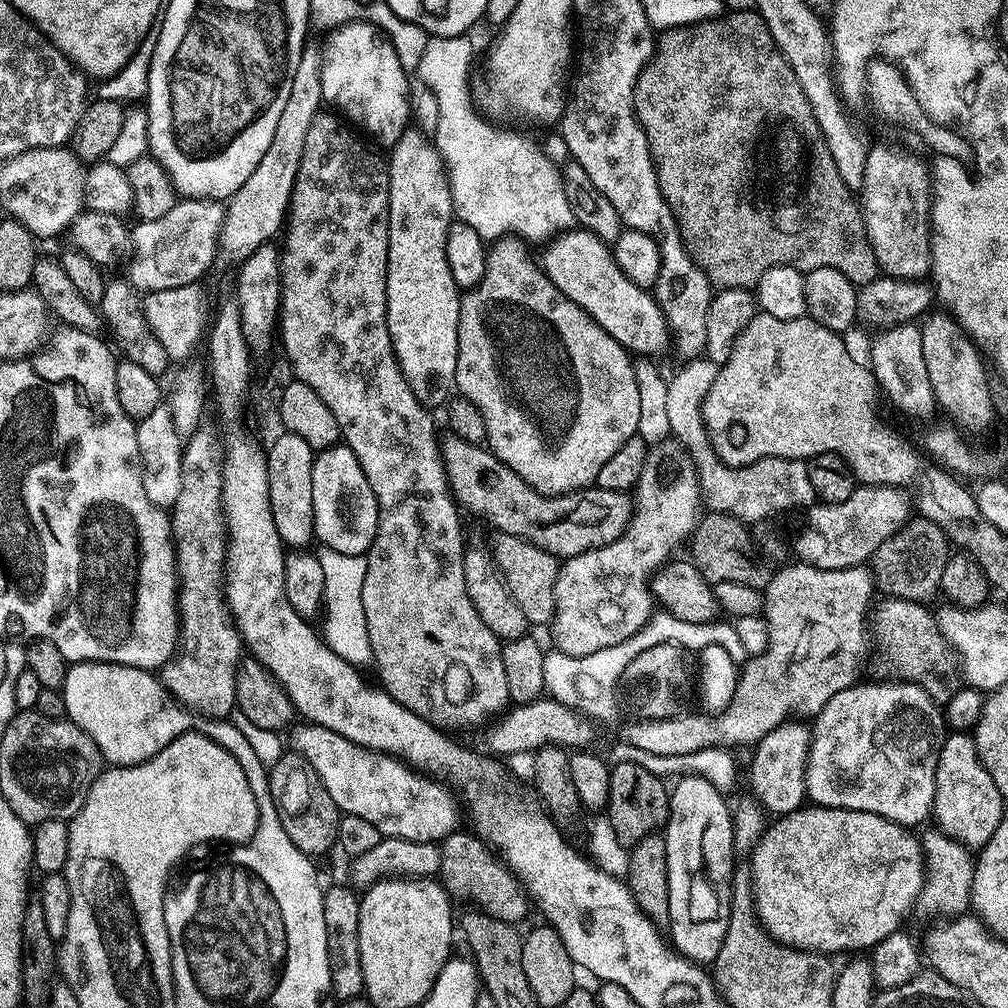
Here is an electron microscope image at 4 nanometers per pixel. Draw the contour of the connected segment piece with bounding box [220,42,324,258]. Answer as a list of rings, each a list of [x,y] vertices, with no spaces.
[[[305,43],[302,58],[294,70],[294,82],[290,82],[290,95],[282,109],[282,118],[278,118],[278,127],[274,129],[274,138],[270,138],[270,147],[262,154],[262,162],[246,178],[244,185],[227,201],[224,225],[220,231],[220,248],[223,251],[237,252],[240,258],[254,254],[258,246],[269,243],[276,231],[281,231],[286,213],[292,203],[292,192],[299,174],[302,154],[306,146],[306,134],[310,134],[310,122],[321,115],[324,95],[322,94],[322,60],[324,54],[321,45]]]

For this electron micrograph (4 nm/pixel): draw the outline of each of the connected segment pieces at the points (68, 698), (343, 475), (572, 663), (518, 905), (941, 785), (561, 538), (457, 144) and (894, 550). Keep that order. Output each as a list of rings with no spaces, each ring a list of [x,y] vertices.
[[[76,662],[69,667],[62,693],[67,719],[77,724],[96,743],[101,757],[112,766],[134,767],[154,758],[163,747],[175,740],[178,733],[176,724],[184,726],[188,721],[189,710],[171,696],[163,683],[146,668],[131,668],[125,664]]]
[[[337,442],[330,448],[321,448],[316,452],[316,461],[312,467],[312,481],[314,482],[314,530],[316,531],[315,539],[321,540],[319,543],[323,547],[330,550],[338,550],[338,554],[354,554],[355,556],[363,556],[367,553],[369,546],[374,542],[374,534],[378,530],[378,502],[374,498],[374,490],[370,490],[370,482],[366,482],[366,474],[362,470],[362,466],[358,462],[358,458],[354,458],[354,450],[350,450],[347,444]]]
[[[653,611],[646,626],[642,626],[642,630],[638,630],[626,642],[618,642],[618,646],[606,646],[606,650],[594,650],[594,654],[582,656],[570,656],[559,650],[547,651],[543,662],[545,691],[551,699],[577,708],[585,716],[591,716],[597,721],[604,720],[616,708],[616,683],[621,683],[624,671],[630,662],[634,662],[634,658],[659,644],[679,644],[685,650],[699,649],[706,640],[704,632],[706,628],[703,624],[687,624],[669,612]]]
[[[457,830],[440,844],[442,866],[438,873],[445,889],[460,896],[473,896],[479,907],[507,924],[519,925],[528,916],[530,896],[519,877],[479,835]]]
[[[952,730],[944,737],[934,778],[932,816],[935,827],[972,850],[979,850],[994,834],[1001,817],[1006,814],[1006,797],[994,786],[994,778],[986,774],[986,766],[978,758],[976,741],[967,731]]]
[[[455,434],[443,437],[440,455],[444,457],[448,487],[452,489],[452,495],[461,509],[470,508],[474,513],[489,520],[497,528],[497,533],[506,536],[521,536],[554,557],[577,556],[591,548],[600,548],[603,544],[614,542],[628,525],[631,505],[625,493],[589,486],[579,488],[577,492],[564,492],[560,496],[543,496],[525,480],[518,478],[518,474],[514,474],[514,470],[510,470],[510,466],[503,464],[487,447],[466,442]]]
[[[467,35],[431,37],[418,69],[419,79],[434,92],[438,100],[438,126],[434,143],[444,160],[444,169],[448,171],[455,219],[478,230],[486,242],[495,242],[509,234],[525,242],[547,241],[555,234],[571,229],[574,224],[561,175],[558,168],[556,170],[526,137],[507,132],[504,128],[495,128],[490,121],[480,117],[472,101],[472,88],[468,85],[468,71],[472,68],[472,44],[468,39]]]
[[[913,515],[894,535],[886,538],[872,556],[870,571],[875,587],[894,600],[931,601],[931,596],[940,592],[942,570],[946,570],[949,555],[948,535],[925,516]]]

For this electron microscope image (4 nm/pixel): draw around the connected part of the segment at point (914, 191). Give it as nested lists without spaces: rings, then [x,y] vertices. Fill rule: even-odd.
[[[875,144],[868,149],[866,174],[858,193],[866,234],[885,277],[915,280],[929,275],[932,267],[932,173],[927,159],[900,144]]]

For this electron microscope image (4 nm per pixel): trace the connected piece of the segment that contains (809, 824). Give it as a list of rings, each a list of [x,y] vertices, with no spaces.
[[[801,806],[794,812],[787,812],[785,816],[773,819],[771,824],[765,829],[764,837],[761,838],[759,843],[755,846],[750,854],[750,867],[752,869],[752,892],[756,896],[756,913],[760,919],[761,924],[764,925],[764,929],[778,941],[779,944],[791,944],[793,948],[799,948],[806,952],[818,952],[821,954],[833,954],[832,952],[852,952],[848,954],[856,954],[859,948],[867,948],[867,950],[872,950],[876,944],[882,942],[890,934],[901,931],[904,919],[908,916],[908,911],[913,907],[917,907],[920,891],[924,885],[924,851],[920,849],[920,841],[915,835],[911,836],[909,829],[902,824],[896,824],[892,820],[887,820],[882,818],[878,814],[870,814],[869,812],[863,812],[862,810],[846,810],[845,808],[822,808],[819,806]]]

